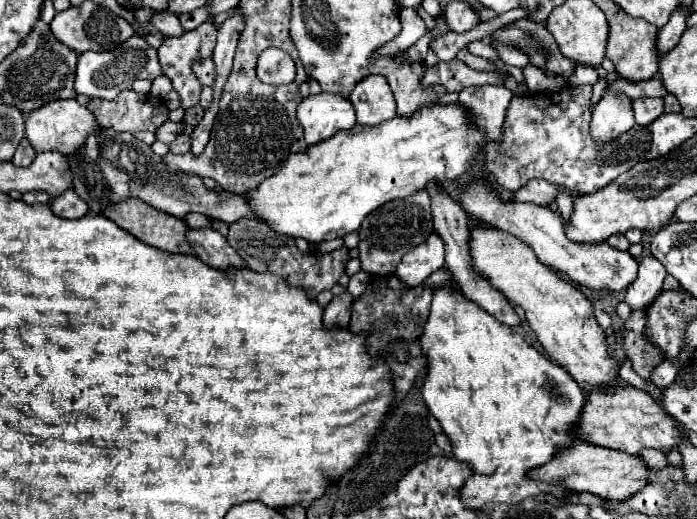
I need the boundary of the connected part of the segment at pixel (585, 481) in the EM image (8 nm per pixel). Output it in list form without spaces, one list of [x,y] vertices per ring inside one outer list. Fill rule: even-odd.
[[[580,441],[572,449],[560,451],[556,459],[552,459],[548,465],[542,465],[540,471],[536,469],[532,477],[540,477],[540,481],[550,481],[550,483],[560,479],[564,485],[568,485],[578,493],[586,491],[602,499],[624,501],[628,497],[634,497],[640,489],[644,489],[644,485],[648,485],[650,467],[640,457],[632,457],[628,453],[620,453],[620,451],[612,451],[600,445]]]

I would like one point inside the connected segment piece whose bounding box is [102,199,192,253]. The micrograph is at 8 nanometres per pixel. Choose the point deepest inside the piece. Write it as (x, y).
(155, 228)

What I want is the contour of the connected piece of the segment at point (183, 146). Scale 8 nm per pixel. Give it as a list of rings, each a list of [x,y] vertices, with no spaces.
[[[186,133],[178,135],[174,139],[174,143],[170,143],[170,151],[172,153],[188,153],[190,151],[190,137]]]

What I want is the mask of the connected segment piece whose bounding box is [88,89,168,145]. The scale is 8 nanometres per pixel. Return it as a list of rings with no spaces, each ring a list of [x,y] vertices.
[[[130,89],[118,93],[118,97],[112,99],[112,101],[106,101],[106,99],[90,99],[88,109],[94,113],[96,123],[100,127],[114,127],[116,131],[128,131],[136,139],[144,141],[146,145],[152,145],[156,141],[156,137],[154,137],[156,129],[168,119],[168,107],[162,101],[152,99],[150,95],[142,95],[142,93],[130,91]]]

